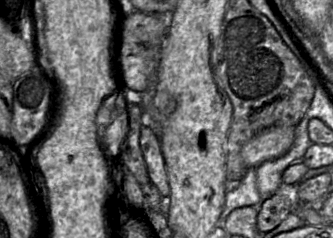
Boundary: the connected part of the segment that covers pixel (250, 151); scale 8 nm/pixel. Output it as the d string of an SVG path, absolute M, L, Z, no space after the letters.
M276 125L255 135L241 150L247 168L283 156L294 142L295 126Z

